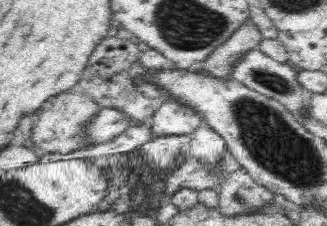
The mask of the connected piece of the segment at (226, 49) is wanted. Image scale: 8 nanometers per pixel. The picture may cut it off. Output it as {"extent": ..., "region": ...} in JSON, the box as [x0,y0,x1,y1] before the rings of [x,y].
{"extent":[200,20,263,79],"region":[[[248,20],[232,33],[225,44],[204,60],[200,72],[227,79],[239,58],[246,52],[257,49],[262,39],[263,36],[258,27]]]}

